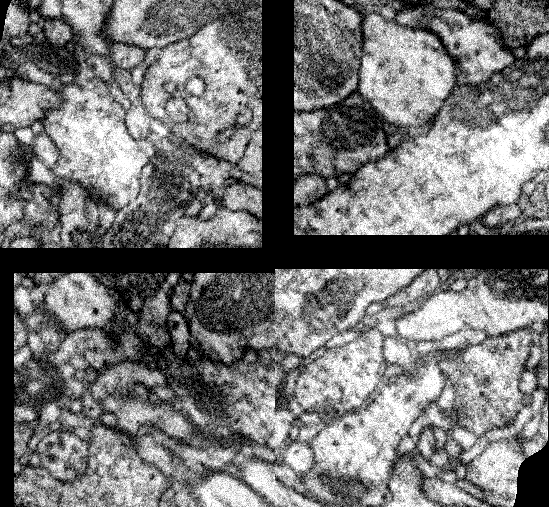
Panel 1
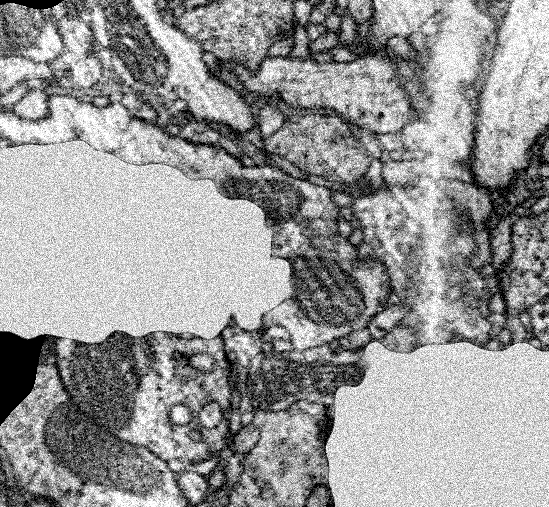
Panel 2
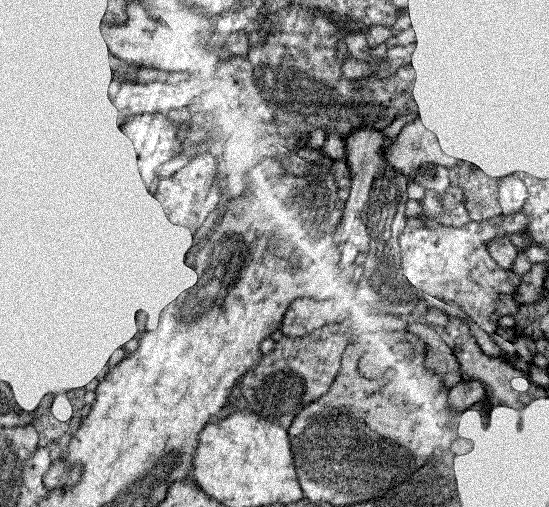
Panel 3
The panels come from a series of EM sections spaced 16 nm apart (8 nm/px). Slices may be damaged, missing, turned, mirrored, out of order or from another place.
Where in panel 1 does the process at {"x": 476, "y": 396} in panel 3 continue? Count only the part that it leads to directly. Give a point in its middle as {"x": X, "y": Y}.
{"x": 127, "y": 55}

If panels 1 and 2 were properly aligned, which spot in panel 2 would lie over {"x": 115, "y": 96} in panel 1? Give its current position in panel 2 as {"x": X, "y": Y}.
{"x": 234, "y": 473}

